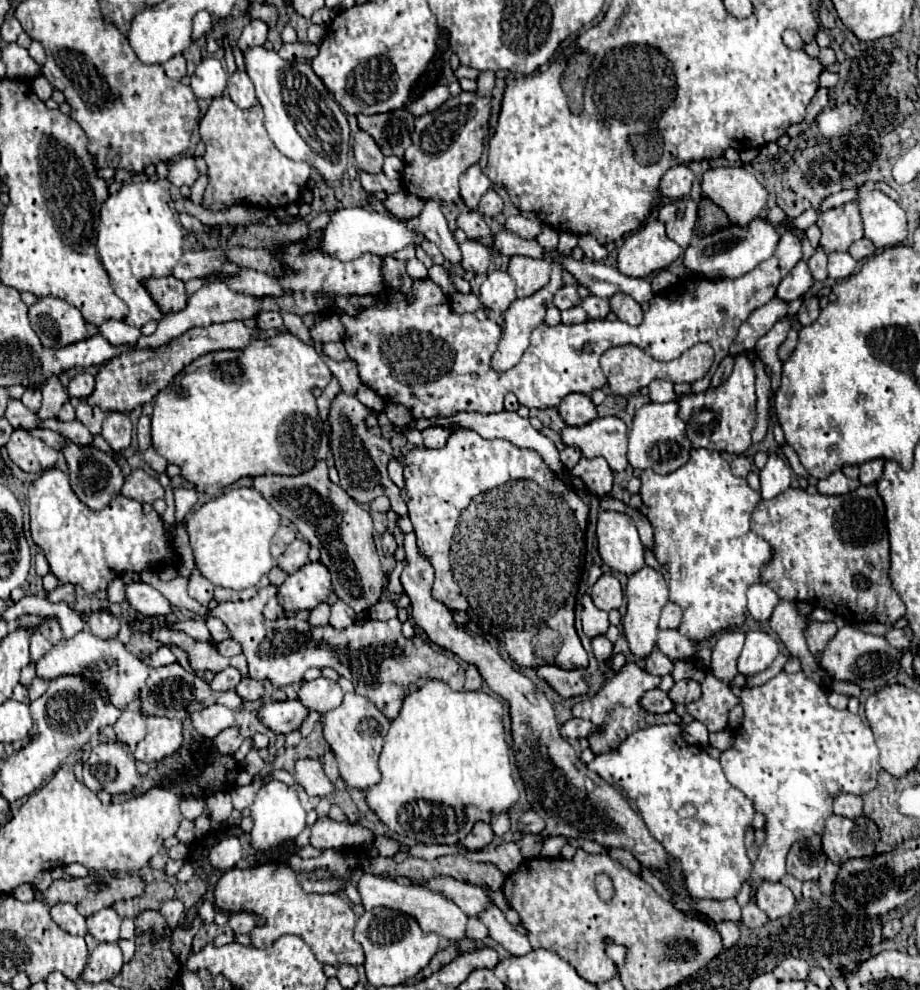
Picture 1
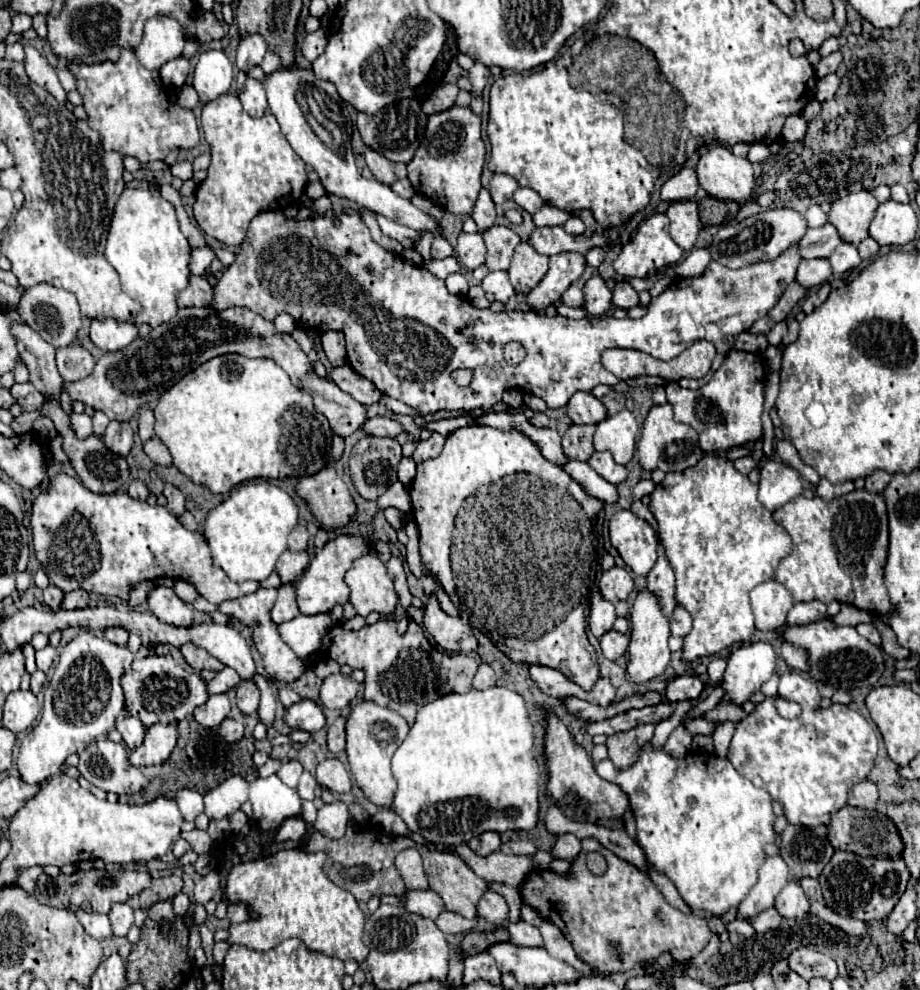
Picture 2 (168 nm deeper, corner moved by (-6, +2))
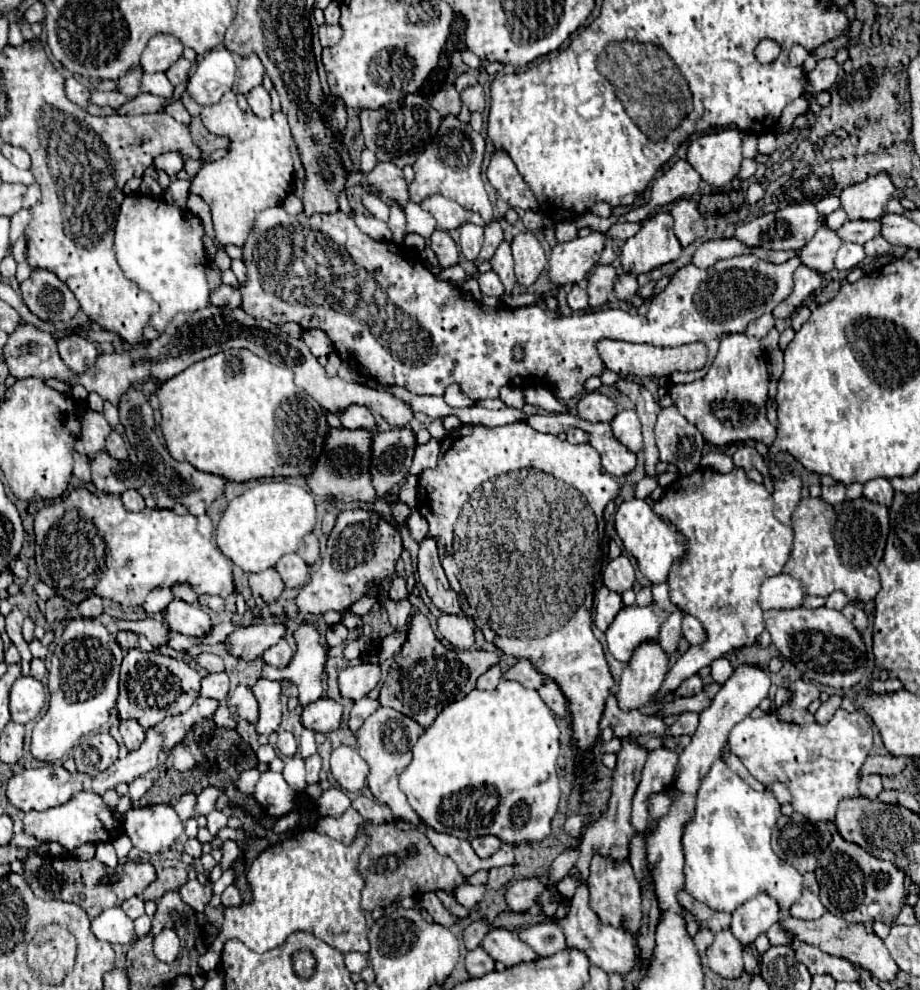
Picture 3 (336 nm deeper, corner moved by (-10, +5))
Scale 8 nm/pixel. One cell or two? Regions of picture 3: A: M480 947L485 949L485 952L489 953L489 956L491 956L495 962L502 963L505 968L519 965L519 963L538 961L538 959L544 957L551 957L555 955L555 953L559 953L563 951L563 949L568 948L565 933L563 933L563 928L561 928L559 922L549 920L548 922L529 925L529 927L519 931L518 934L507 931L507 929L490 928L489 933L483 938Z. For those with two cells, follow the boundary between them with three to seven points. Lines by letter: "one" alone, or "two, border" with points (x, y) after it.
A: two, border (518, 934), (524, 942), (542, 957)

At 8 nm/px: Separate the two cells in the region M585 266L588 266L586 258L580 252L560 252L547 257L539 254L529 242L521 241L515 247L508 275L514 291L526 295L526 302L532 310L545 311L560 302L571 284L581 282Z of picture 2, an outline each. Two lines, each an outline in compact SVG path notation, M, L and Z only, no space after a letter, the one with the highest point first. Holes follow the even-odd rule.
M527 241L515 247L508 271L509 280L516 293L528 295L549 268L549 257L539 254Z
M560 252L549 257L549 268L543 276L541 282L526 295L526 302L532 310L545 311L549 306L557 305L565 290L573 283L581 282L582 276L587 265L586 258L580 252Z

